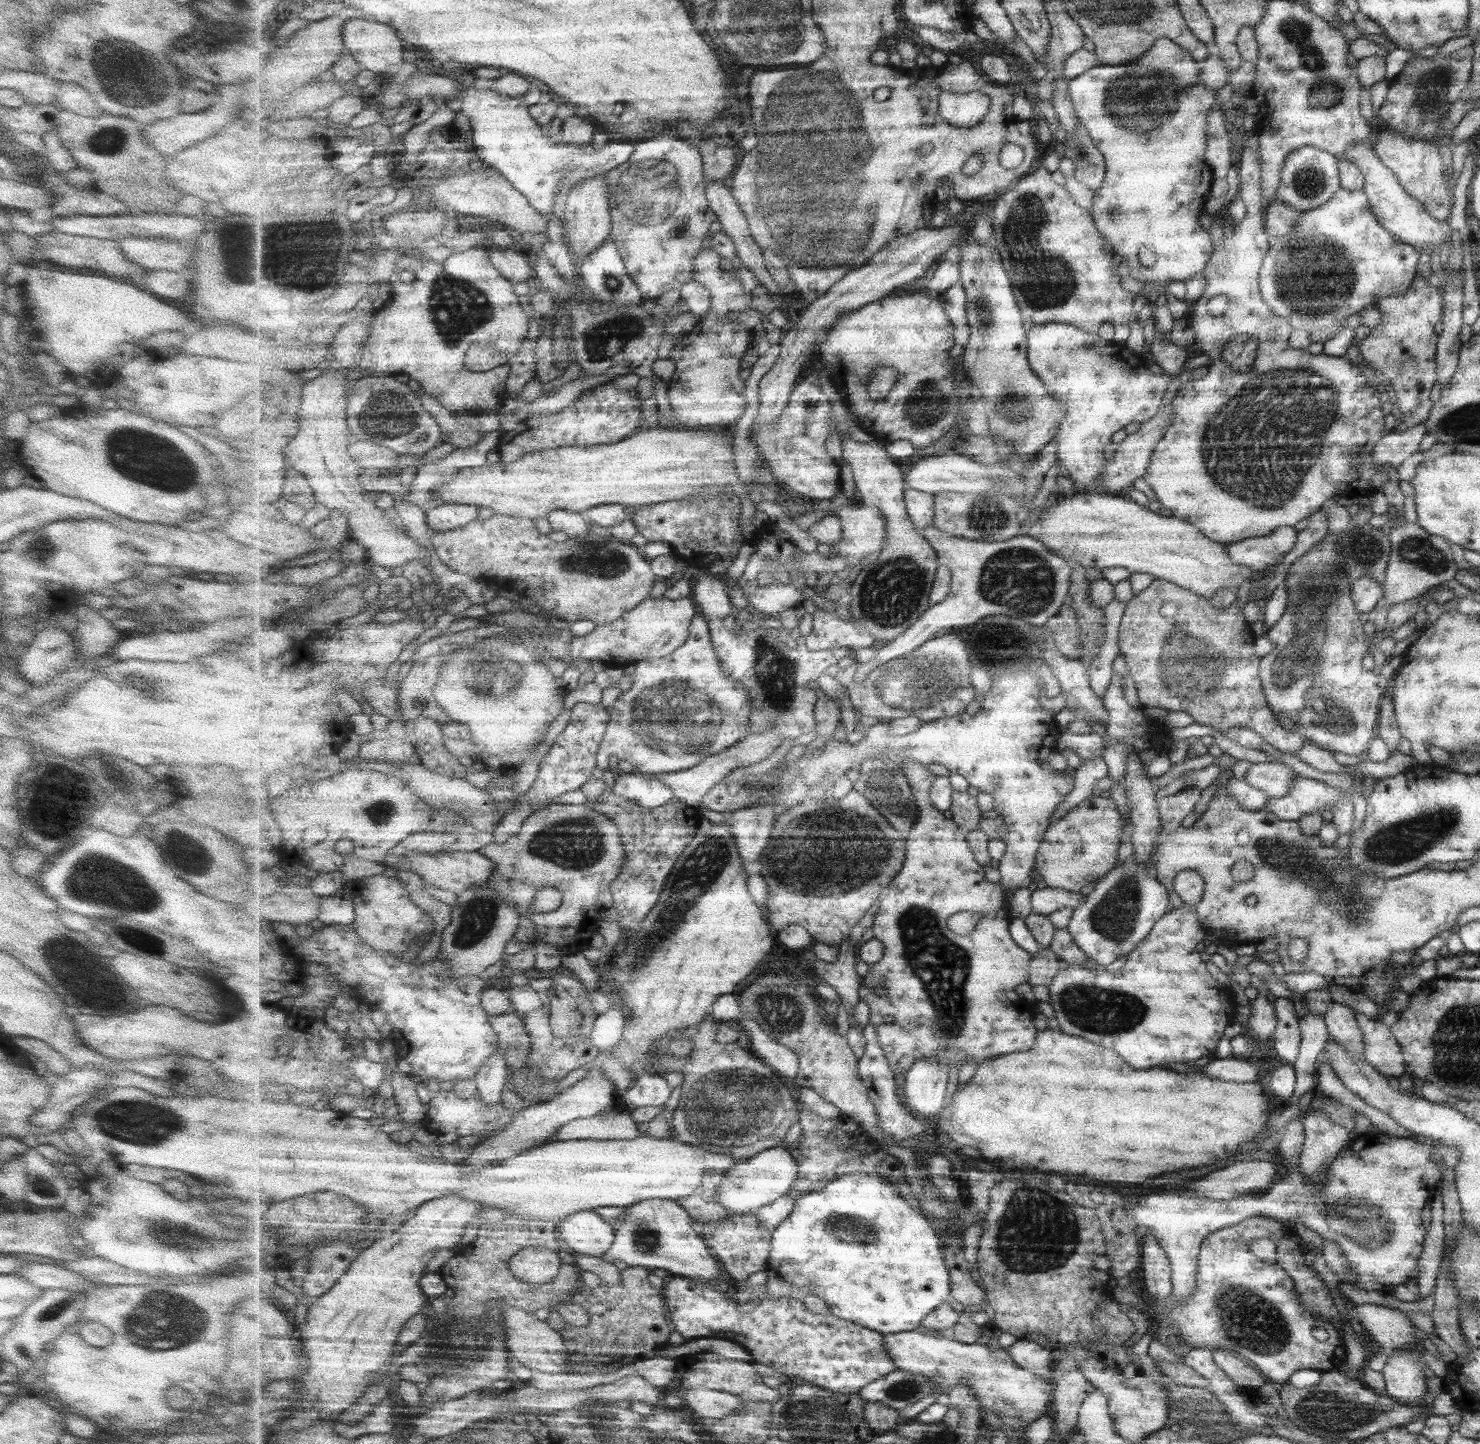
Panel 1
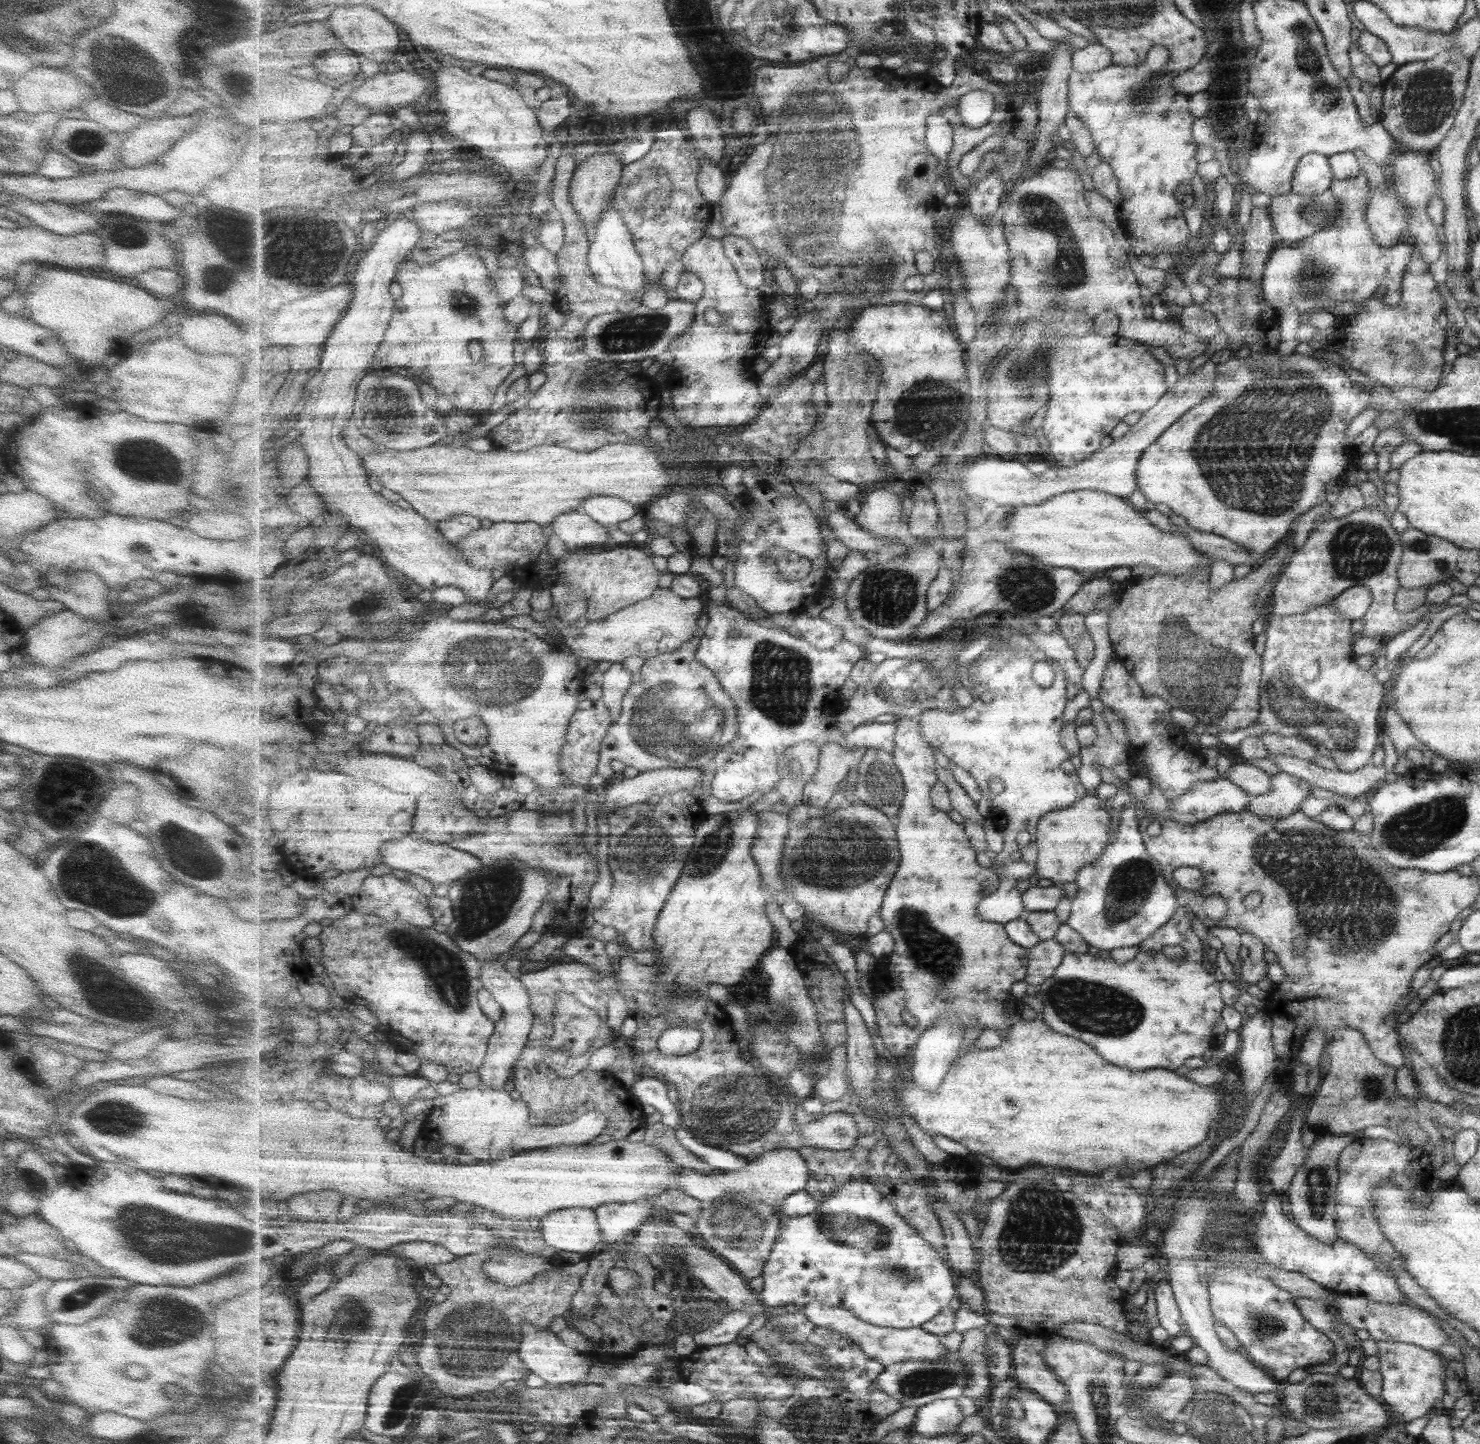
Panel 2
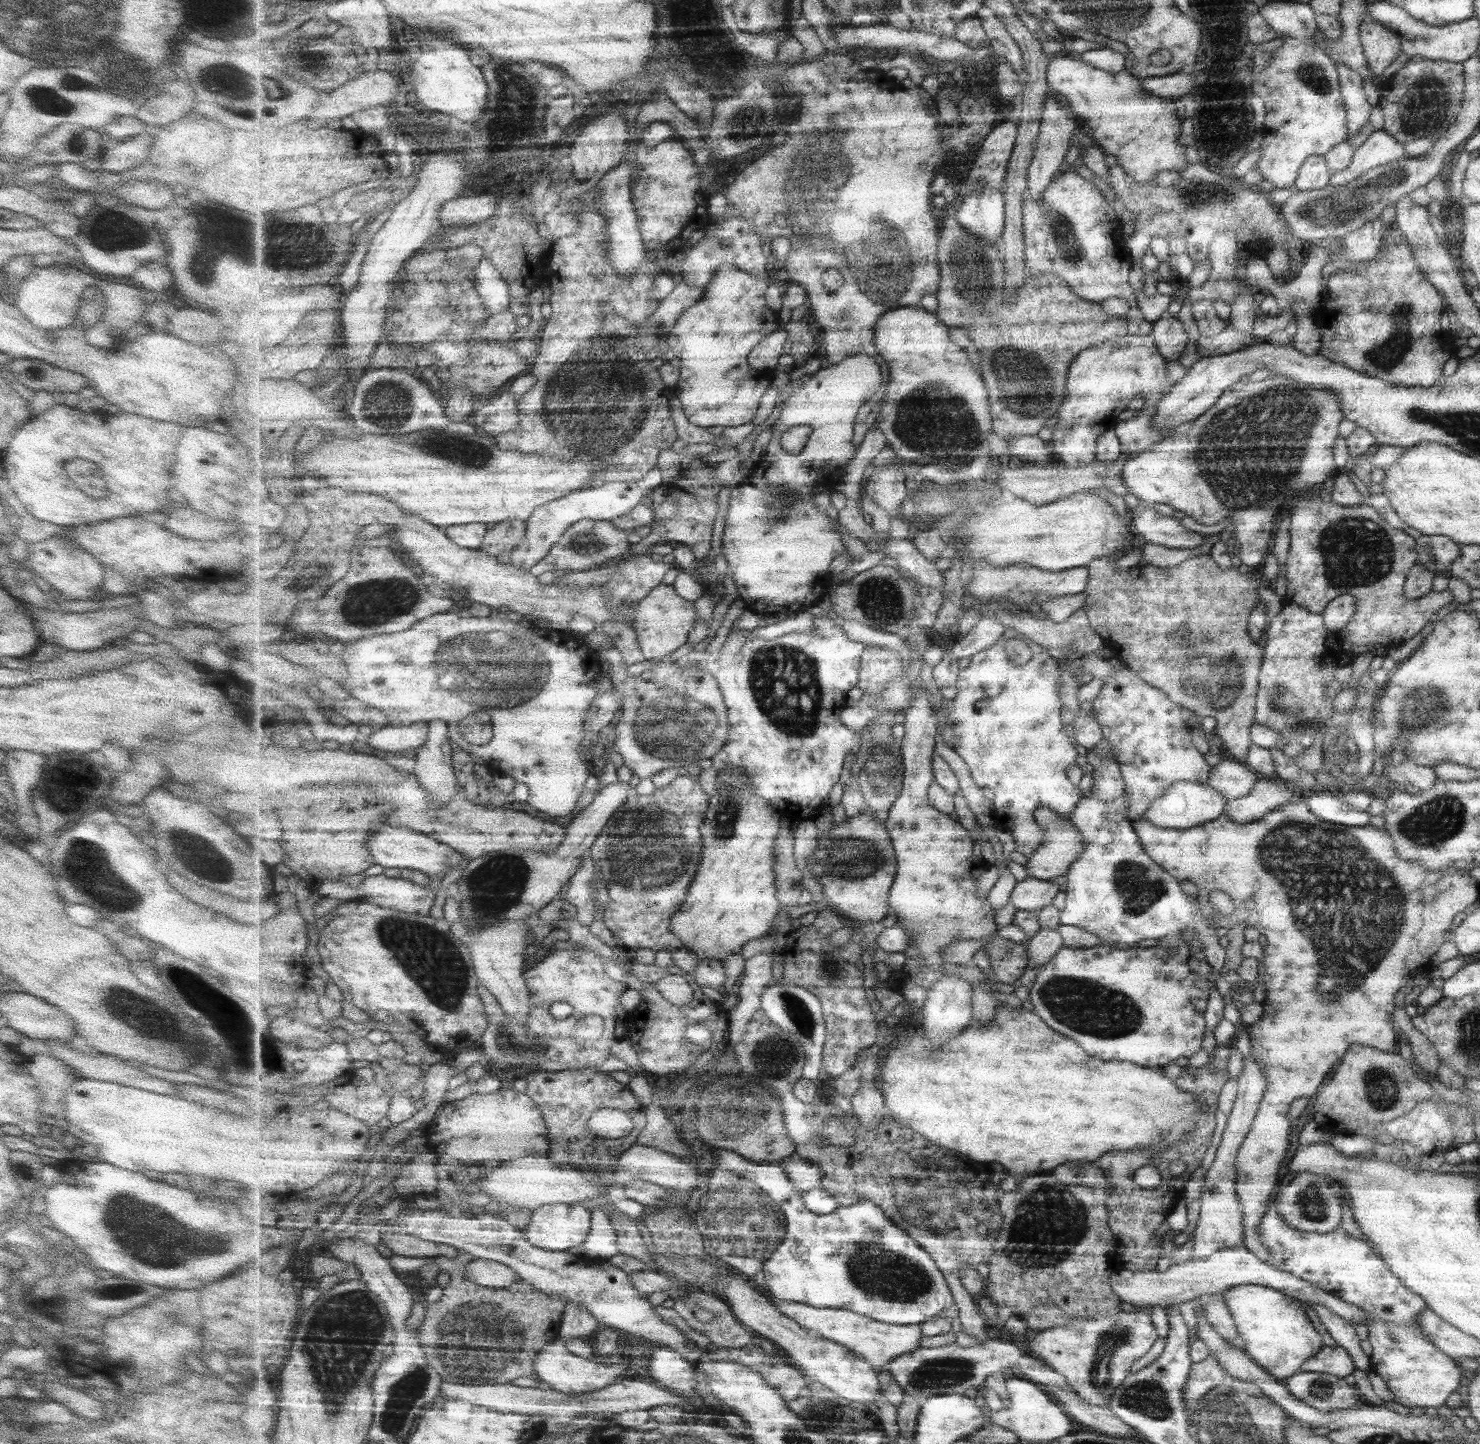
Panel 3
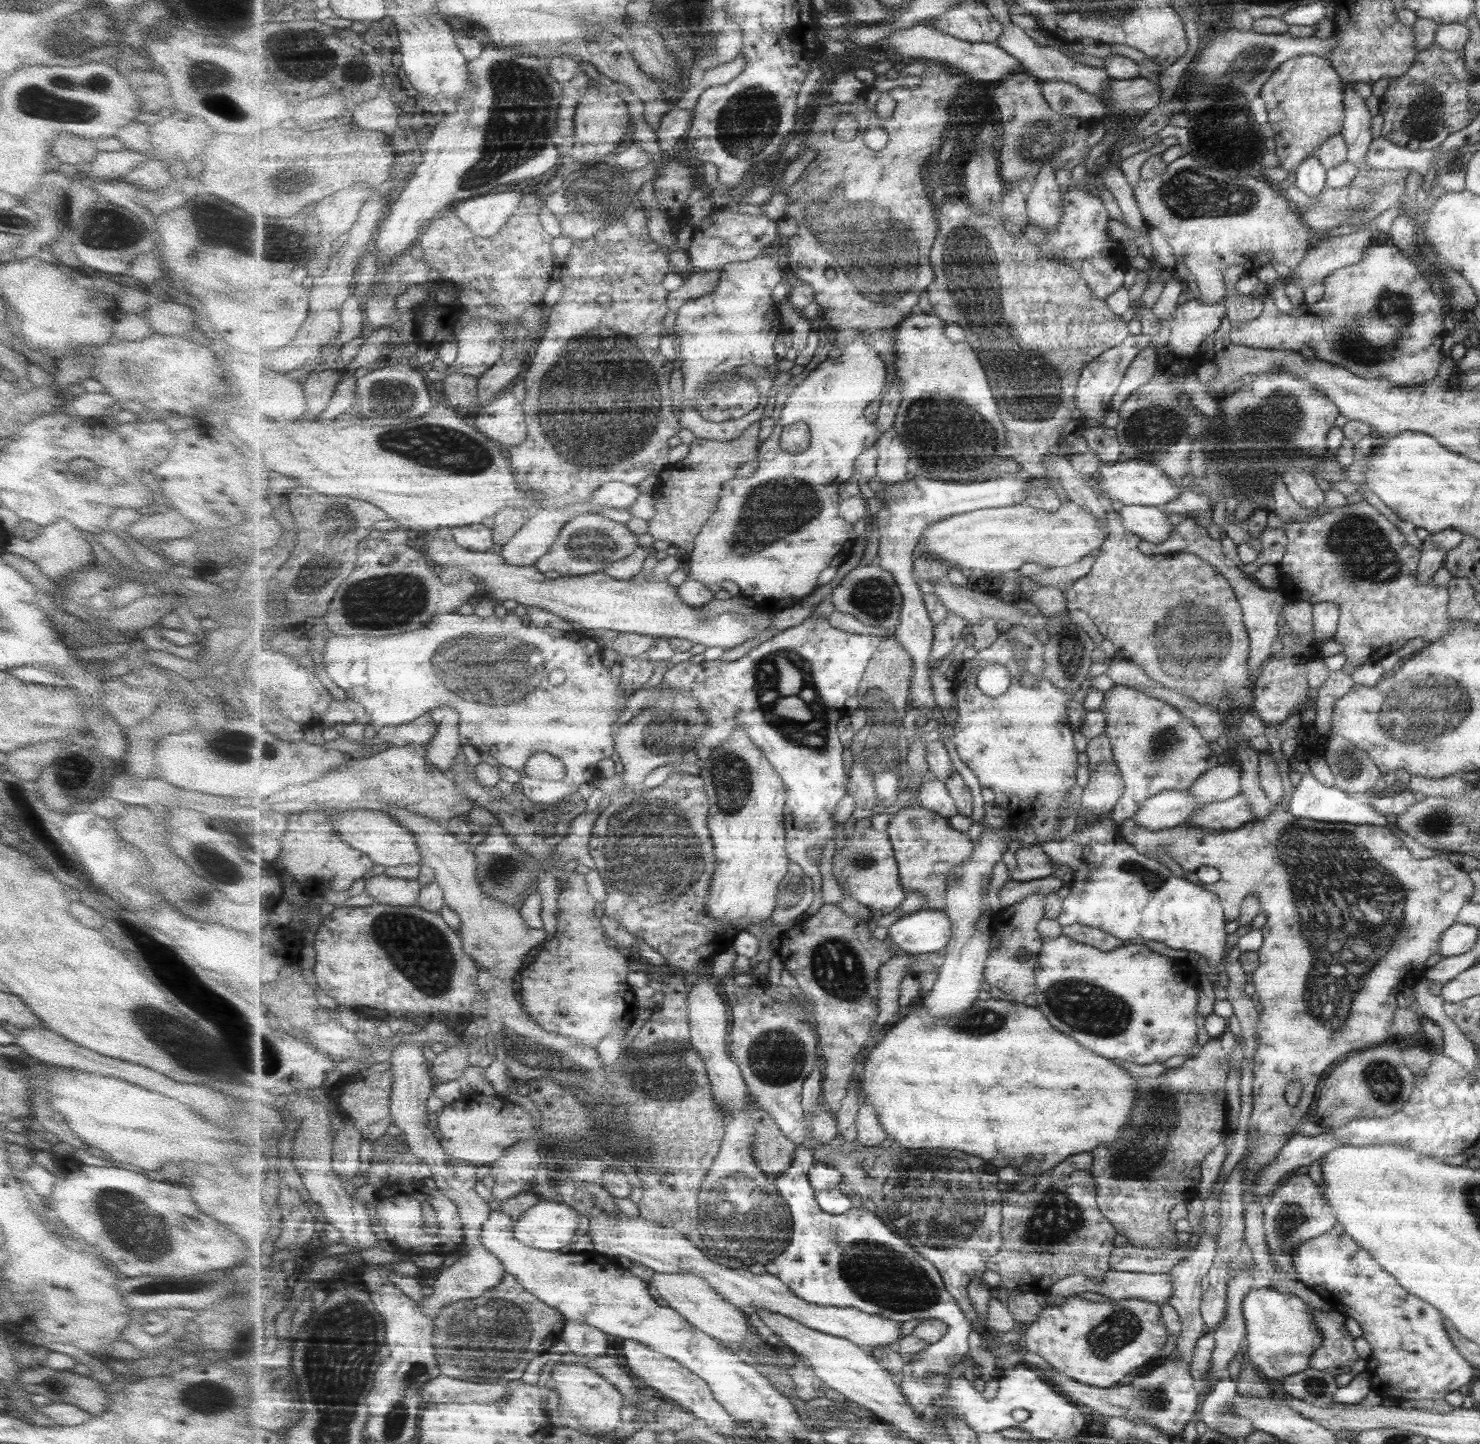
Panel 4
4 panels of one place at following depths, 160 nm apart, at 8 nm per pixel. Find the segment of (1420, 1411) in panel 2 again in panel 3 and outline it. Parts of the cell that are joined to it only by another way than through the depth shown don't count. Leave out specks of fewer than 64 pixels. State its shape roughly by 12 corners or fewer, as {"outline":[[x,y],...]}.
{"outline":[[1272,1201],[1273,1268],[1364,1312],[1391,1401],[1437,1409],[1458,1360],[1418,1329],[1424,1300],[1339,1226],[1297,1230]]}

